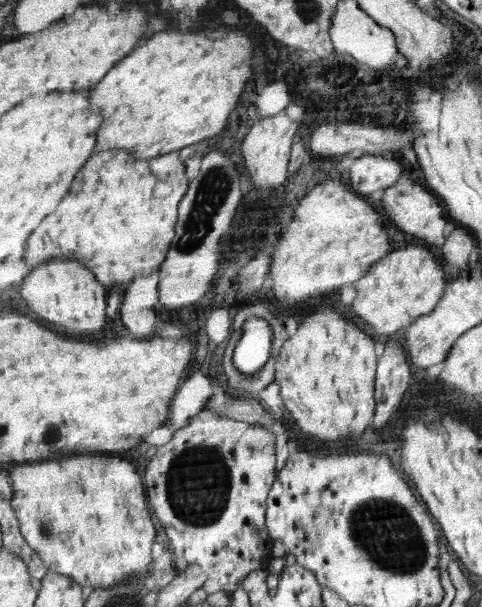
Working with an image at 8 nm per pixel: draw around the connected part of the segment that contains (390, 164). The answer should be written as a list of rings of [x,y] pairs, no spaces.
[[[384,155],[358,157],[348,169],[350,186],[361,196],[386,191],[404,176],[400,158]]]

